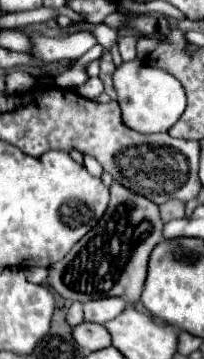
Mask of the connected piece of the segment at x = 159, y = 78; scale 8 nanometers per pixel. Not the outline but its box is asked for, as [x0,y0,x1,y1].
[113,60,185,134]

